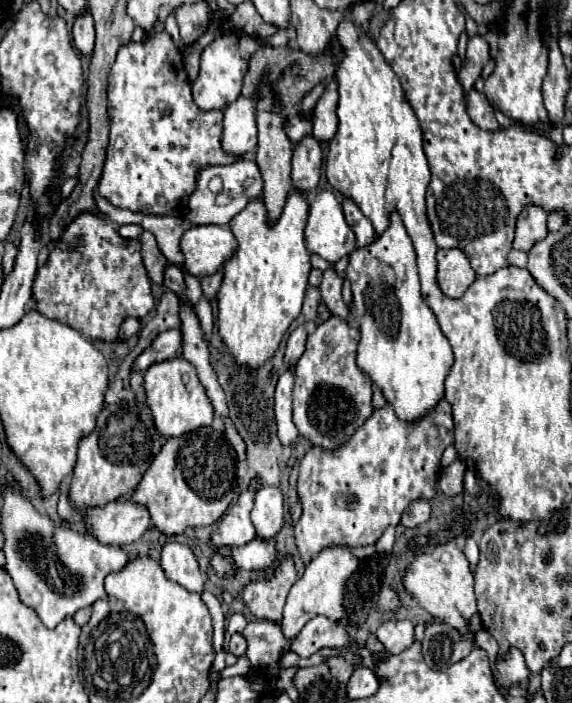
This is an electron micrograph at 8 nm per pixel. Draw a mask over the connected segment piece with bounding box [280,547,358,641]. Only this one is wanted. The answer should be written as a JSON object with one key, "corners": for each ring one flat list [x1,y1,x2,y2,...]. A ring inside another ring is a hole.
{"corners":[[348,547,340,549,324,549,312,563,306,567,306,573,300,581,296,581,288,593,286,605,284,605,284,617,280,623,280,629,288,641,294,641,302,627,316,615,326,615,334,621,340,621,344,613,344,583,346,579,356,571,358,559,348,551]]}

